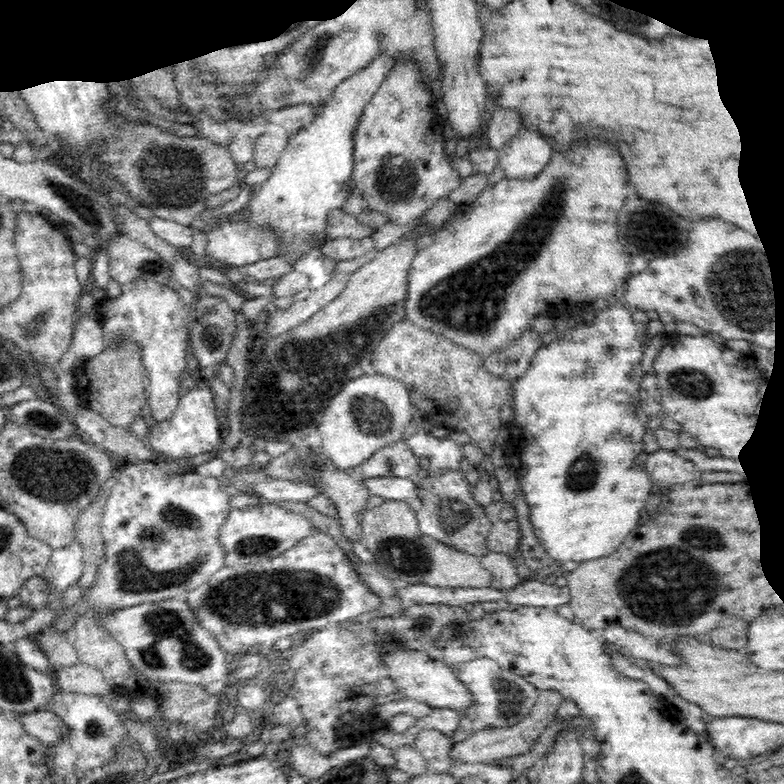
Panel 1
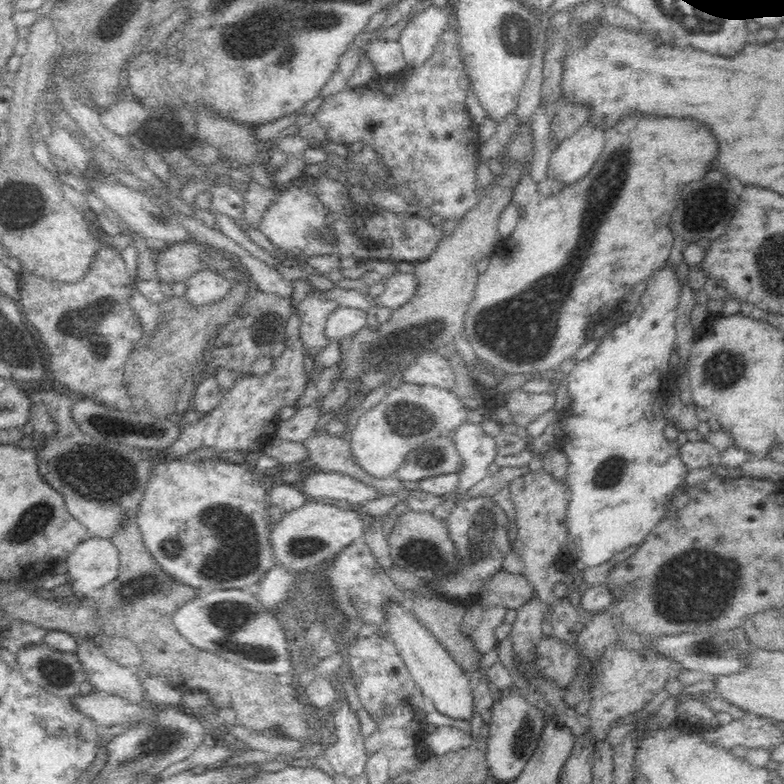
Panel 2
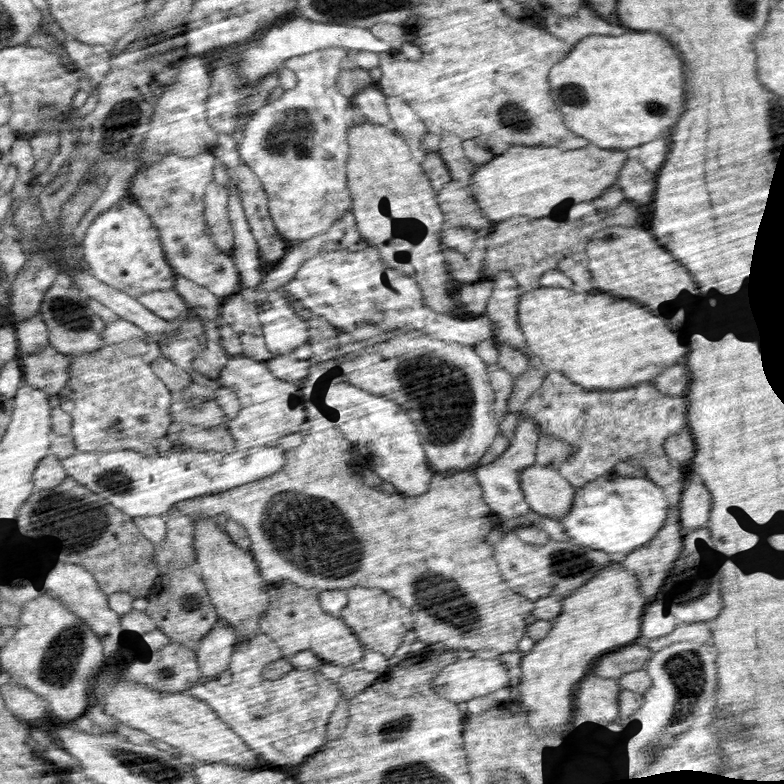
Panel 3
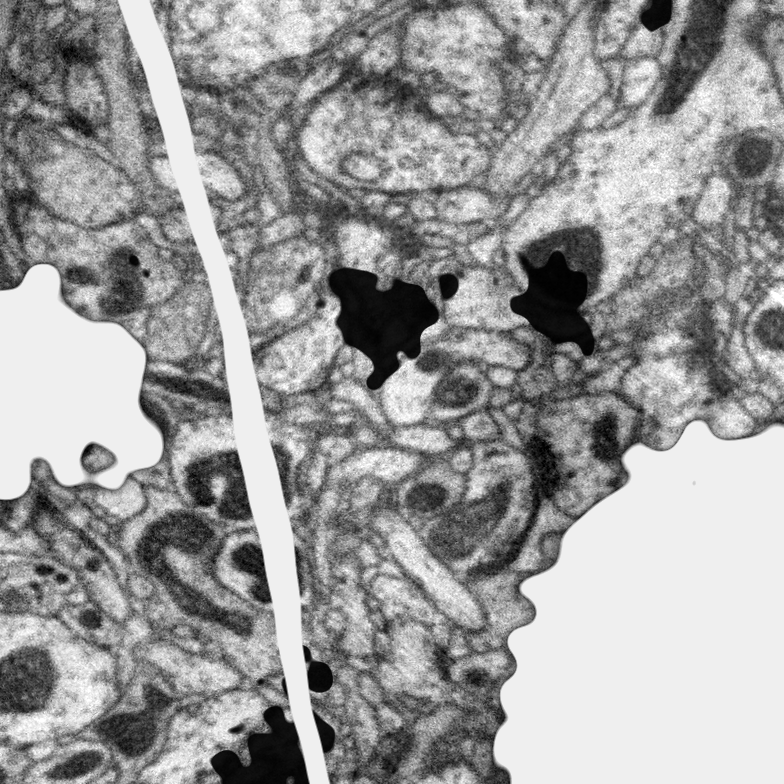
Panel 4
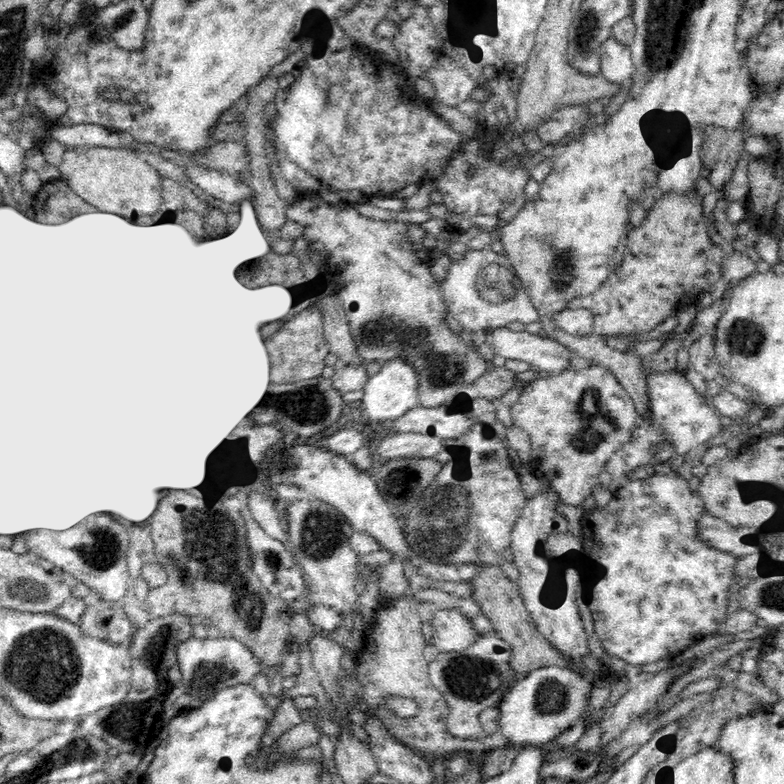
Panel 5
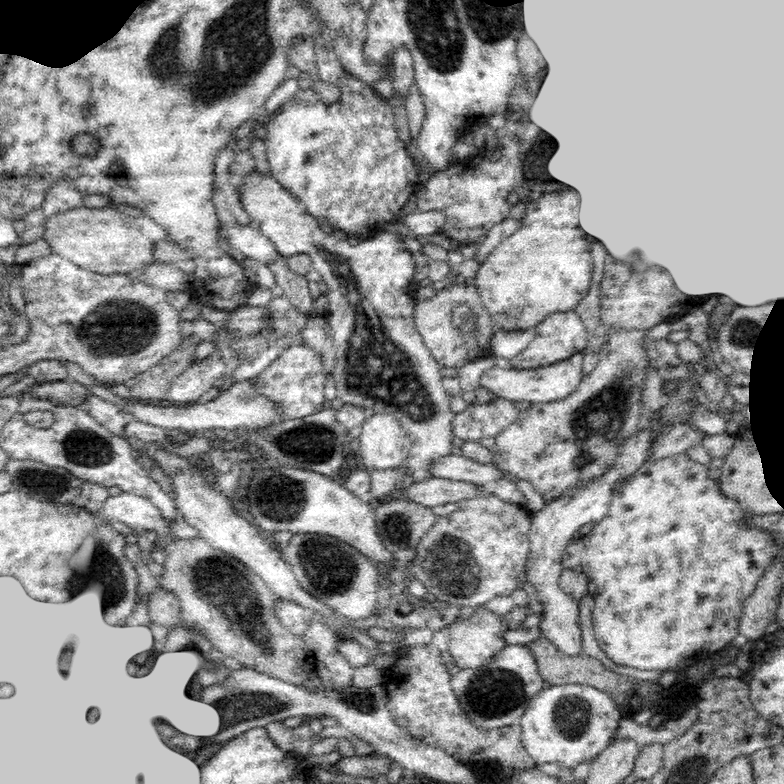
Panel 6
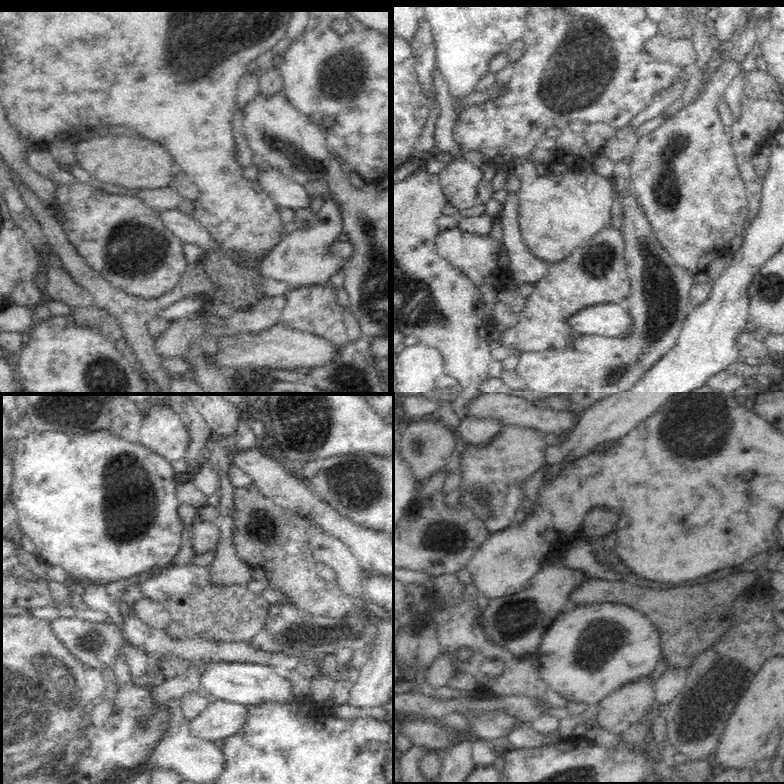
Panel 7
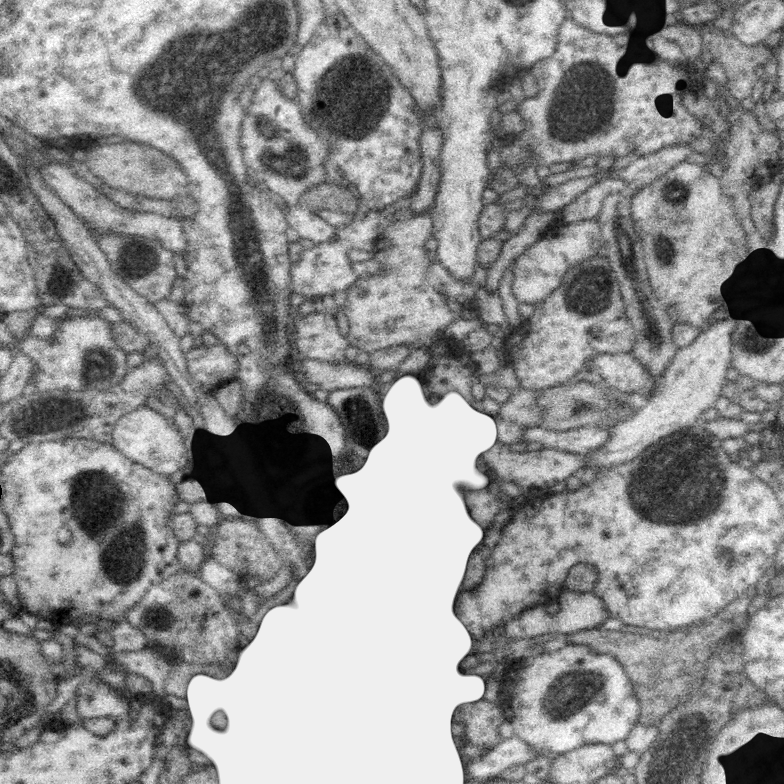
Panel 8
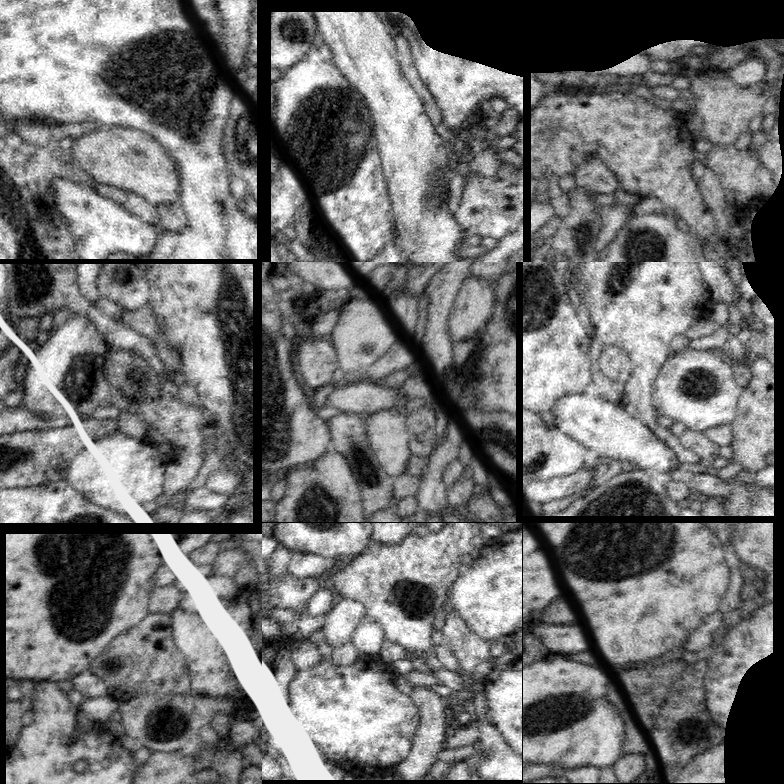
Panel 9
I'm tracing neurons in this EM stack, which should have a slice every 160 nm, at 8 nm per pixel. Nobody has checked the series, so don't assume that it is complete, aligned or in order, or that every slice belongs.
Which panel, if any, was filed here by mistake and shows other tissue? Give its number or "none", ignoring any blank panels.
3

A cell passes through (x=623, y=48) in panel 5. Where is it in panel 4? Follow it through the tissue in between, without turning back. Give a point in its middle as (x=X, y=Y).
(x=641, y=75)

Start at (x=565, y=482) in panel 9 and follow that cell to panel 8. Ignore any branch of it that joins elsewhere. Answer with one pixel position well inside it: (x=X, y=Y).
(x=584, y=441)

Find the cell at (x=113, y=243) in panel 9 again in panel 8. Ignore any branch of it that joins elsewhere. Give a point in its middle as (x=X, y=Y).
(x=100, y=215)

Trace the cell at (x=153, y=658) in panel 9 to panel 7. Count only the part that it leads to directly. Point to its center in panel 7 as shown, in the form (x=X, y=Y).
(x=232, y=614)

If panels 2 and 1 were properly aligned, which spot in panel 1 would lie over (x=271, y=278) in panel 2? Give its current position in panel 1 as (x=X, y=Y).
(x=215, y=284)

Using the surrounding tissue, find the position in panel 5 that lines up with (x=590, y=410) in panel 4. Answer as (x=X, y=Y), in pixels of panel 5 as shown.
(x=570, y=400)

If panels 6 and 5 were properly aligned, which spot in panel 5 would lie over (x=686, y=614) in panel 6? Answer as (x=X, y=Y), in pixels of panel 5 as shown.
(x=684, y=597)

